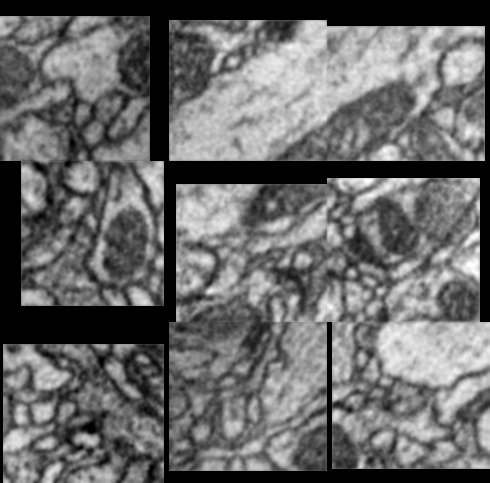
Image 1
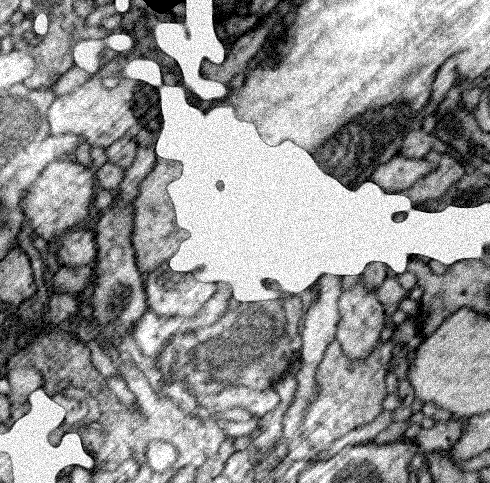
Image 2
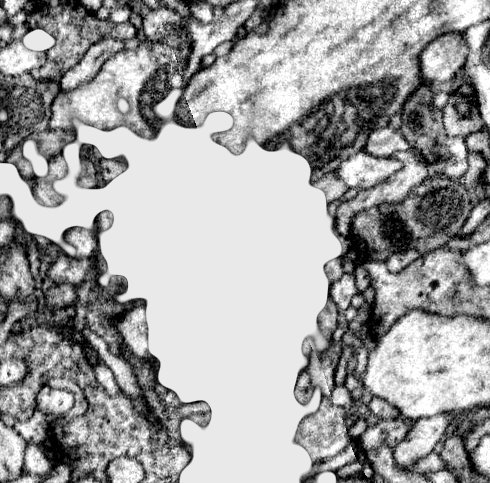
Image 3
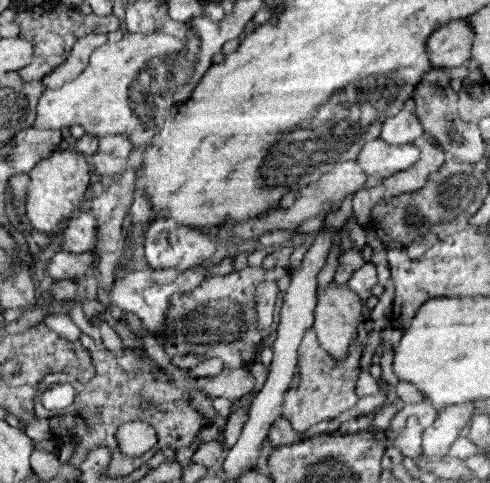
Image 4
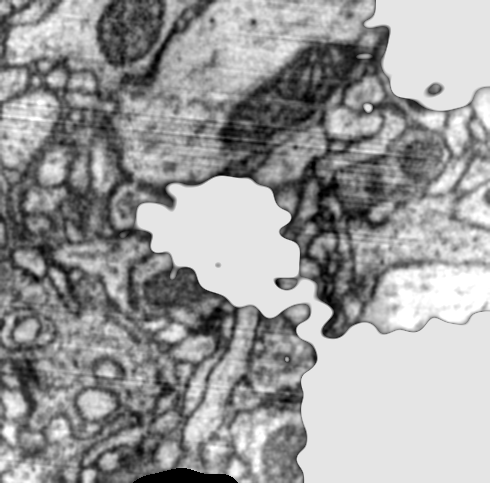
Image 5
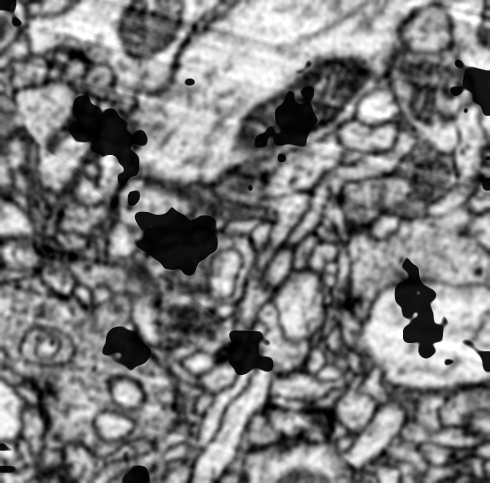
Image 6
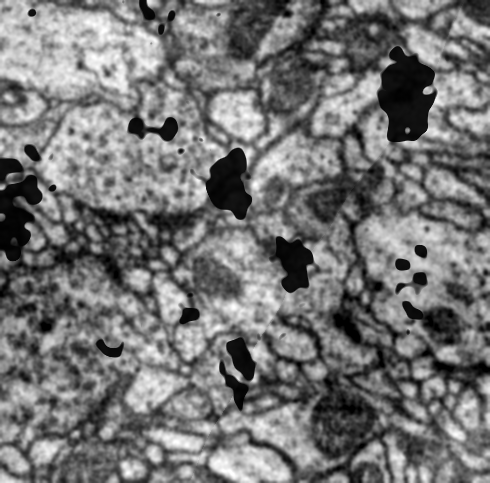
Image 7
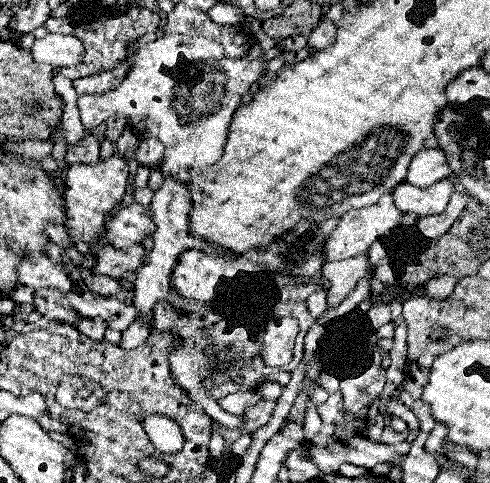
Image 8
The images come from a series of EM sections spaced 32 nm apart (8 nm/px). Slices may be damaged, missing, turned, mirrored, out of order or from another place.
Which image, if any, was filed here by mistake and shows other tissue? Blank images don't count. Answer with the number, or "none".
7

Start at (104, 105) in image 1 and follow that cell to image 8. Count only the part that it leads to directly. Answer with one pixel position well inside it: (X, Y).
(151, 152)

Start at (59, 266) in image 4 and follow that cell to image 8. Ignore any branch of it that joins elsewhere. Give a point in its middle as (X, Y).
(110, 261)

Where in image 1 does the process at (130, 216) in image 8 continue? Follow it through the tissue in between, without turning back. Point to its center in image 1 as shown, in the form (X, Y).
(83, 176)

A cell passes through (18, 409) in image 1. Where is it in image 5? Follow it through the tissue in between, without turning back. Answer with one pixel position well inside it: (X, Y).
(17, 405)

